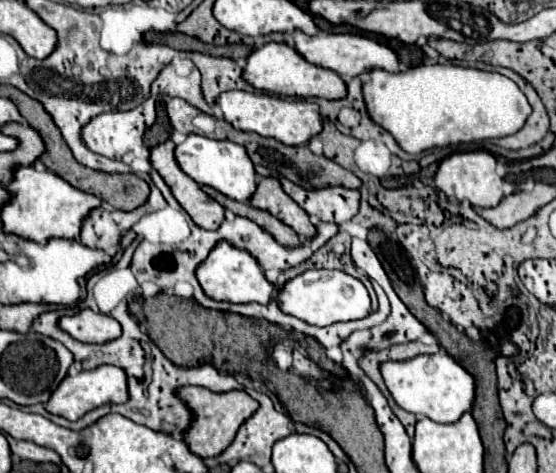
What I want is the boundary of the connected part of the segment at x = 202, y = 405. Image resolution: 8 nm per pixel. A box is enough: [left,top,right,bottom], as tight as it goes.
[179,387,259,457]

